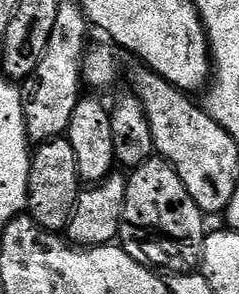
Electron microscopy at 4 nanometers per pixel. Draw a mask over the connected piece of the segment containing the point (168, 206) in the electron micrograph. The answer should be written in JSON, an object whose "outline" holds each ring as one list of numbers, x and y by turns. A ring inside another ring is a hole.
{"outline":[[150,159,130,172,118,237,129,257,163,273,194,272,203,258,203,222,203,212,166,159]]}

